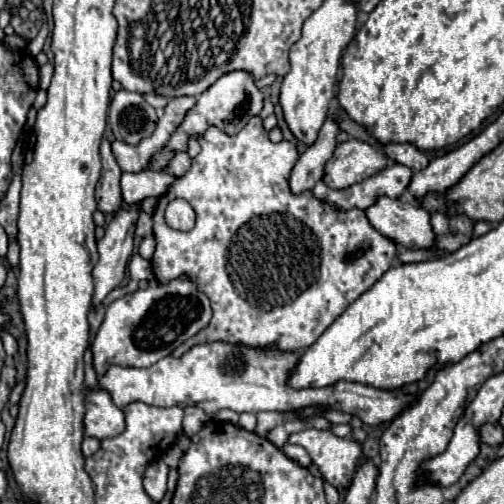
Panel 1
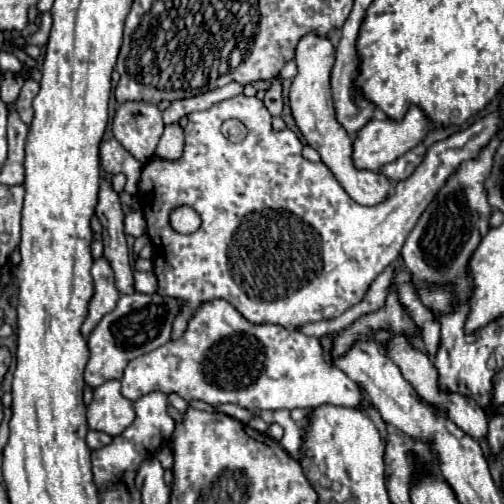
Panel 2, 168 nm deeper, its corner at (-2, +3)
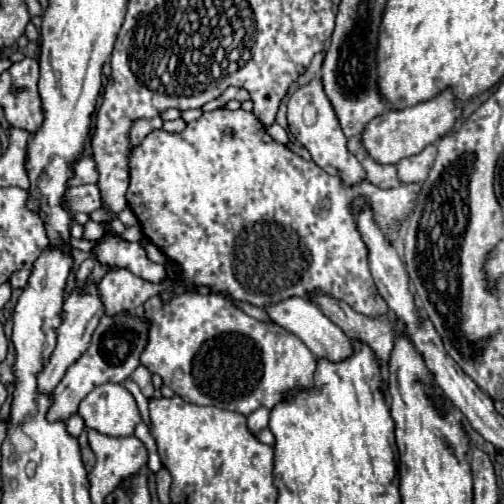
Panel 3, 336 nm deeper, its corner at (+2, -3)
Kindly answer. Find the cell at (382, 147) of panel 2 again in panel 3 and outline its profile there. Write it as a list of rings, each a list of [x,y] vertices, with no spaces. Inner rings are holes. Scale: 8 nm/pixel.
[[[444,90],[428,102],[420,102],[404,110],[388,110],[376,116],[376,120],[372,120],[362,132],[362,146],[378,164],[396,164],[406,156],[422,152],[428,144],[434,144],[438,138],[448,134],[458,116],[460,106],[456,104],[452,90]]]

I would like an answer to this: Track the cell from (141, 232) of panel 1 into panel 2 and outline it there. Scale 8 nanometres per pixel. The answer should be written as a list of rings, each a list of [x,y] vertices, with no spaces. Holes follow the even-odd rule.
[[[134,210],[134,212],[130,212],[130,214],[124,216],[124,232],[130,234],[130,236],[134,236],[134,238],[146,232],[146,220],[144,220],[142,212]]]

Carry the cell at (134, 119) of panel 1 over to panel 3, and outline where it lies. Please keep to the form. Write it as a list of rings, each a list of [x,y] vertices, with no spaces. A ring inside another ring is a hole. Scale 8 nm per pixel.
[[[152,118],[152,120],[136,120],[130,128],[130,146],[136,148],[152,130],[162,128],[162,118]]]

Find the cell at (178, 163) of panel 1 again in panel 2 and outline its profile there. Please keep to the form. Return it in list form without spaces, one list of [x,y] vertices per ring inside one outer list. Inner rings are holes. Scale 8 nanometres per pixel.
[[[174,122],[164,128],[164,134],[158,142],[154,156],[166,158],[166,160],[176,160],[182,156],[182,148],[184,148],[184,130],[180,128],[178,122]]]

